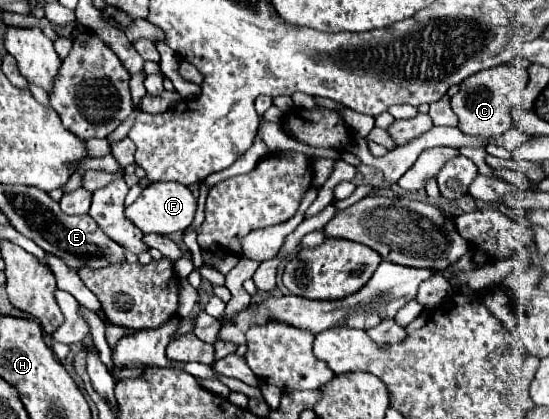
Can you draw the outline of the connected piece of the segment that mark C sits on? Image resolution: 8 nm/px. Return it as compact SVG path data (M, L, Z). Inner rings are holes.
M512 63L504 67L492 67L486 71L478 71L478 75L470 75L470 79L464 79L460 83L460 91L450 99L450 105L460 119L458 129L466 135L482 135L486 139L502 135L504 131L512 127L511 107L519 106L524 109L522 105L518 105L518 101L527 83L527 68L518 68L512 66Z

